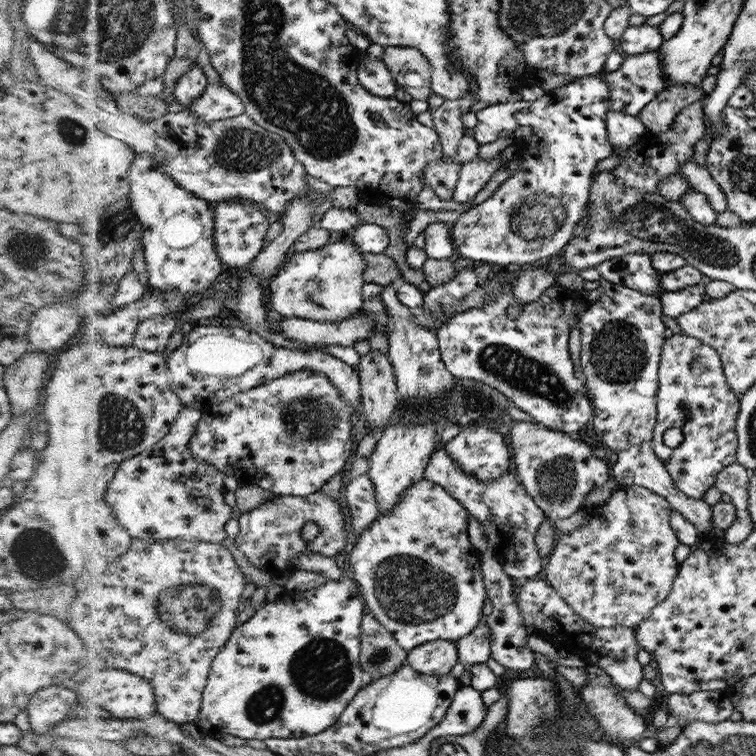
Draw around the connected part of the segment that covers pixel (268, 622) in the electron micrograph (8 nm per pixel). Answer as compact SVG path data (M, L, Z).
M346 576L342 580L332 580L320 588L313 588L304 592L293 592L279 600L267 602L252 618L238 626L231 640L223 648L223 653L215 660L210 682L204 694L203 709L196 721L201 733L215 739L222 739L224 734L230 734L241 739L265 742L272 738L303 740L305 737L316 737L316 735L324 733L331 729L333 725L336 725L336 722L343 714L343 710L351 704L366 682L359 660L361 622L366 613L366 604L360 600L360 593L361 590L358 590L358 584L354 584Z

